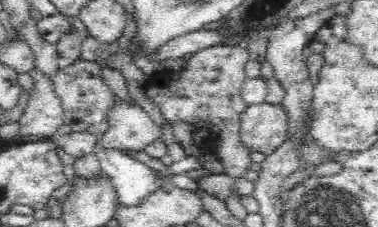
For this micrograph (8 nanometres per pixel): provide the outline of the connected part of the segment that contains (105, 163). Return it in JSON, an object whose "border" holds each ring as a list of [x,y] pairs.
{"border":[[[98,142],[95,143],[92,153],[95,153],[97,160],[99,160],[102,173],[110,179],[110,182],[114,186],[117,203],[124,205],[125,207],[135,207],[135,205],[139,205],[149,193],[157,191],[157,189],[161,188],[168,180],[171,180],[174,175],[177,175],[177,173],[185,174],[186,171],[191,171],[191,169],[202,168],[199,157],[185,156],[180,161],[173,162],[168,166],[167,170],[164,170],[159,174],[159,172],[153,170],[153,168],[131,158],[123,152],[114,151],[113,149],[102,151],[102,148],[97,145]]]}

